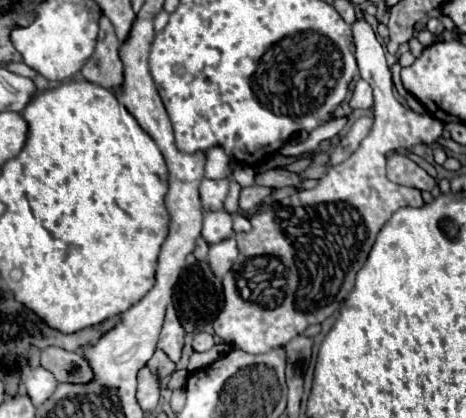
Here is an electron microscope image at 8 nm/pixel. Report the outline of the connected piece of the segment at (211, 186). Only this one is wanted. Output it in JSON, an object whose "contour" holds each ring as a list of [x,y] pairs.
{"contour":[[[203,178],[199,192],[201,192],[201,202],[205,210],[221,210],[223,200],[229,192],[229,178],[221,178],[221,180]]]}

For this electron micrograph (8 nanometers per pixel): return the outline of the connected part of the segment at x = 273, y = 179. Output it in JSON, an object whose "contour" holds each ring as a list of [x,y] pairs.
{"contour":[[[267,170],[263,174],[257,174],[257,184],[269,186],[269,188],[287,188],[287,186],[301,186],[303,178],[289,170]]]}

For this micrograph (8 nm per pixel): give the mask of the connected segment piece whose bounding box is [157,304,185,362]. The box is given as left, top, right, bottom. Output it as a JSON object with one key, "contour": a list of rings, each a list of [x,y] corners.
{"contour":[[[173,304],[167,308],[167,316],[165,316],[163,330],[161,330],[161,336],[159,336],[159,342],[157,344],[163,346],[163,352],[173,362],[179,362],[181,350],[183,350],[183,344],[185,344],[185,330],[183,330],[177,314],[175,314]]]}

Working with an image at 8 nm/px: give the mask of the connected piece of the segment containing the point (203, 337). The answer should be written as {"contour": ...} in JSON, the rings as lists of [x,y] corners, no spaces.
{"contour":[[[197,332],[195,334],[195,340],[193,340],[193,348],[197,352],[203,352],[203,350],[211,350],[215,346],[215,340],[209,332]]]}

